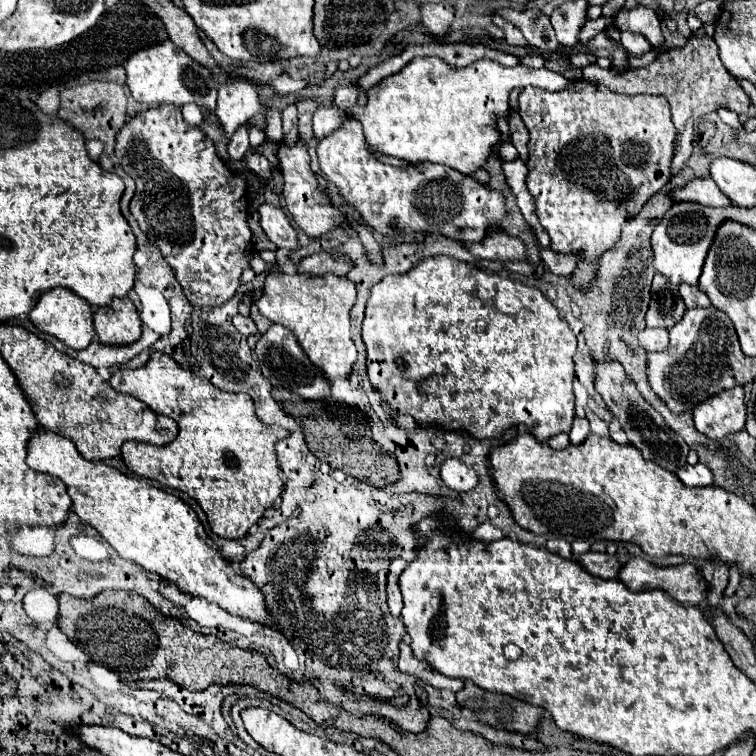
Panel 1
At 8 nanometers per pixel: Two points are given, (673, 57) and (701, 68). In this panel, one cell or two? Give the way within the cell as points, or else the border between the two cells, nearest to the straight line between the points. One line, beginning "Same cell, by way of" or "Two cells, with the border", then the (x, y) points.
Same cell, by way of (687, 64)

